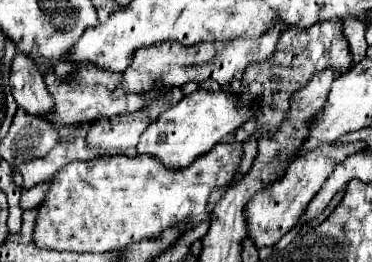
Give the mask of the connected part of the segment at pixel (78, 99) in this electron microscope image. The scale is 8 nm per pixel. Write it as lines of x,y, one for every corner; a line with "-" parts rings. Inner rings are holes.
80,67
68,83
60,83
60,79
44,79
48,85
48,91
54,97
54,113
48,117
52,123
76,123
76,121
96,121
102,117
116,117
116,115
130,115
144,107
148,101
144,93
126,93
122,97
114,97
116,87
122,83
120,73
112,71
100,71
98,67

